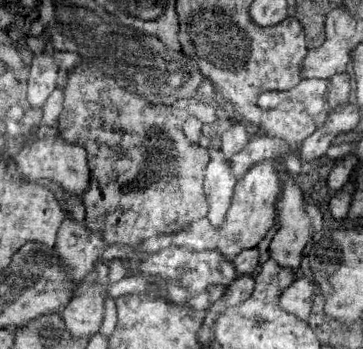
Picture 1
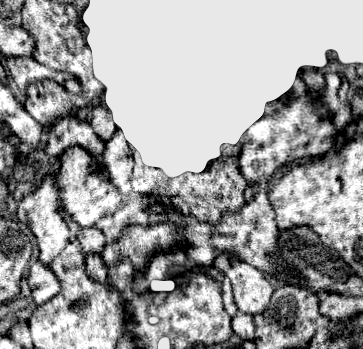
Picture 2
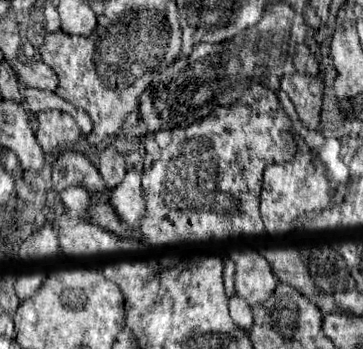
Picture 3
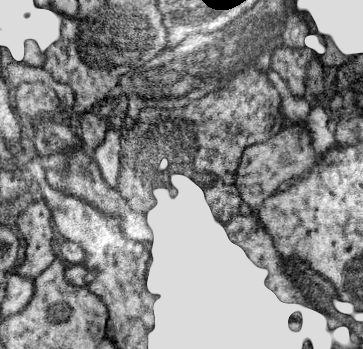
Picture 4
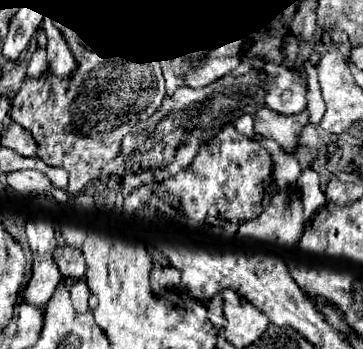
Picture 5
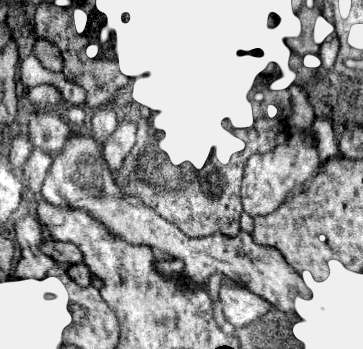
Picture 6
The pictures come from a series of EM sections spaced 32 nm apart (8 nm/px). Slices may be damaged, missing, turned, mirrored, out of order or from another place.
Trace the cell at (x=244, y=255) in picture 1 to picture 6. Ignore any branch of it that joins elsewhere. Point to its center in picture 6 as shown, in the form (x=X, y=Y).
(x=64, y=253)

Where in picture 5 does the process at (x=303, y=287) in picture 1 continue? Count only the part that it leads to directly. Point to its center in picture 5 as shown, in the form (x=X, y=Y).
(x=30, y=323)

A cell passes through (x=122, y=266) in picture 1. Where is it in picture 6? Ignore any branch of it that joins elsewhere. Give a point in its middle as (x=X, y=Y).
(x=242, y=304)

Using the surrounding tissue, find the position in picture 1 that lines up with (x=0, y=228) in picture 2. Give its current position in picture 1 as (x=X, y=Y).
(x=339, y=238)

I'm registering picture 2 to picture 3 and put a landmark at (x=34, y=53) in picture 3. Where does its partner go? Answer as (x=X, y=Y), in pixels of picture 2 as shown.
(x=15, y=17)

